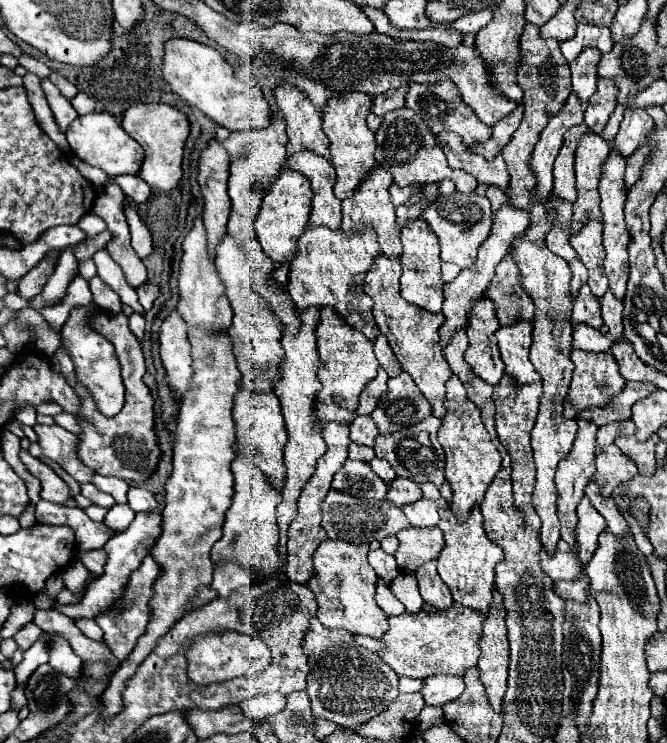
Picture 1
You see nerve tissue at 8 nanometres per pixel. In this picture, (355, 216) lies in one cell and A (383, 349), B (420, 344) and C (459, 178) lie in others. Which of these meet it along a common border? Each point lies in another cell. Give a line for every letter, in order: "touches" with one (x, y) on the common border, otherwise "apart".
A: apart
B: touches (389, 258)
C: touches (386, 171)

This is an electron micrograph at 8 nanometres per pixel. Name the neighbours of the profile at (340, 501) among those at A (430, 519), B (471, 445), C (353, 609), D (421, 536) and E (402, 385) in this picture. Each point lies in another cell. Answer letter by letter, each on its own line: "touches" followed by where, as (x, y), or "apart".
A: touches (406, 516)
B: apart
C: touches (348, 541)
D: touches (402, 529)
E: apart

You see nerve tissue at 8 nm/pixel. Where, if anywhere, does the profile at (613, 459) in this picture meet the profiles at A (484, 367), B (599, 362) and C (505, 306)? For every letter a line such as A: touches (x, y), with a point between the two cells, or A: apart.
A: apart
B: apart
C: apart

